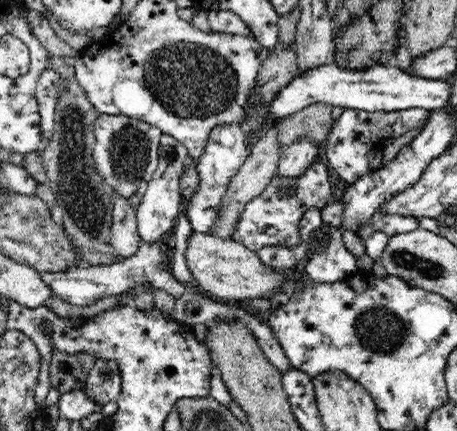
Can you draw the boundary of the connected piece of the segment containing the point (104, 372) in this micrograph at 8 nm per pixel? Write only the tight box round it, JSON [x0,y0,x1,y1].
[84,359,121,406]

